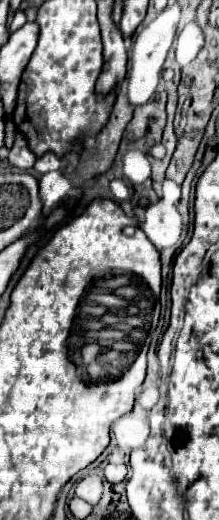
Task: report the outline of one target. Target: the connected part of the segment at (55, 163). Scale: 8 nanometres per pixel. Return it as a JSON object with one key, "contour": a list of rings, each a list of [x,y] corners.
{"contour":[[[49,152],[49,156],[37,158],[37,162],[35,162],[33,168],[35,168],[39,174],[51,172],[51,170],[59,170],[59,168],[61,168],[61,158],[57,158],[57,156],[53,156],[53,154]]]}

